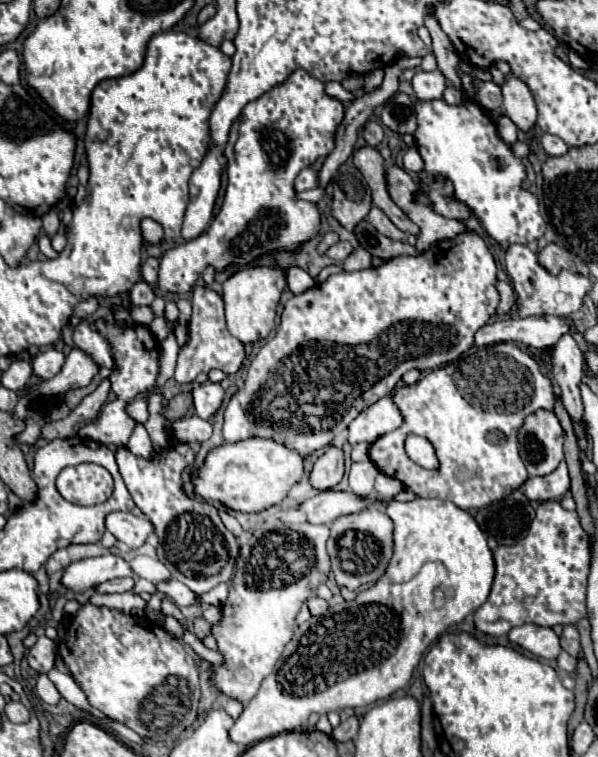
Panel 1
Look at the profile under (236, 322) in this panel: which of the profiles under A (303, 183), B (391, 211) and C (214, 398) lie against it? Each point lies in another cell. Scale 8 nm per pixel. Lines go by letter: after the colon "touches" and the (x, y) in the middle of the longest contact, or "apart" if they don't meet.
A: apart
B: apart
C: apart

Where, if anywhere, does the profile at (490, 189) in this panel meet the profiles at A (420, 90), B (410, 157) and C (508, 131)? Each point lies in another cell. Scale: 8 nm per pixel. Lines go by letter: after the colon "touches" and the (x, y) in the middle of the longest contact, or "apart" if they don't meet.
A: touches (429, 100)
B: touches (421, 157)
C: touches (499, 136)

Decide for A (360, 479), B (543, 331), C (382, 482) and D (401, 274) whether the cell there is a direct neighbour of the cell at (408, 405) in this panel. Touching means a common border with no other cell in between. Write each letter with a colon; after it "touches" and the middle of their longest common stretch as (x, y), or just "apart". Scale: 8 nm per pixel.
A: touches (373, 463)
B: touches (501, 341)
C: touches (392, 477)
D: touches (448, 362)

